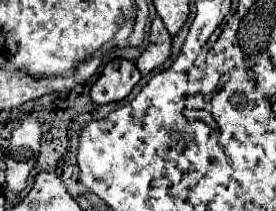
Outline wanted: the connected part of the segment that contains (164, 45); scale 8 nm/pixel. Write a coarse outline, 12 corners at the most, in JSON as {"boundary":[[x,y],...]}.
{"boundary":[[156,16],[150,26],[150,44],[136,60],[136,68],[148,74],[170,56],[170,38]]}

